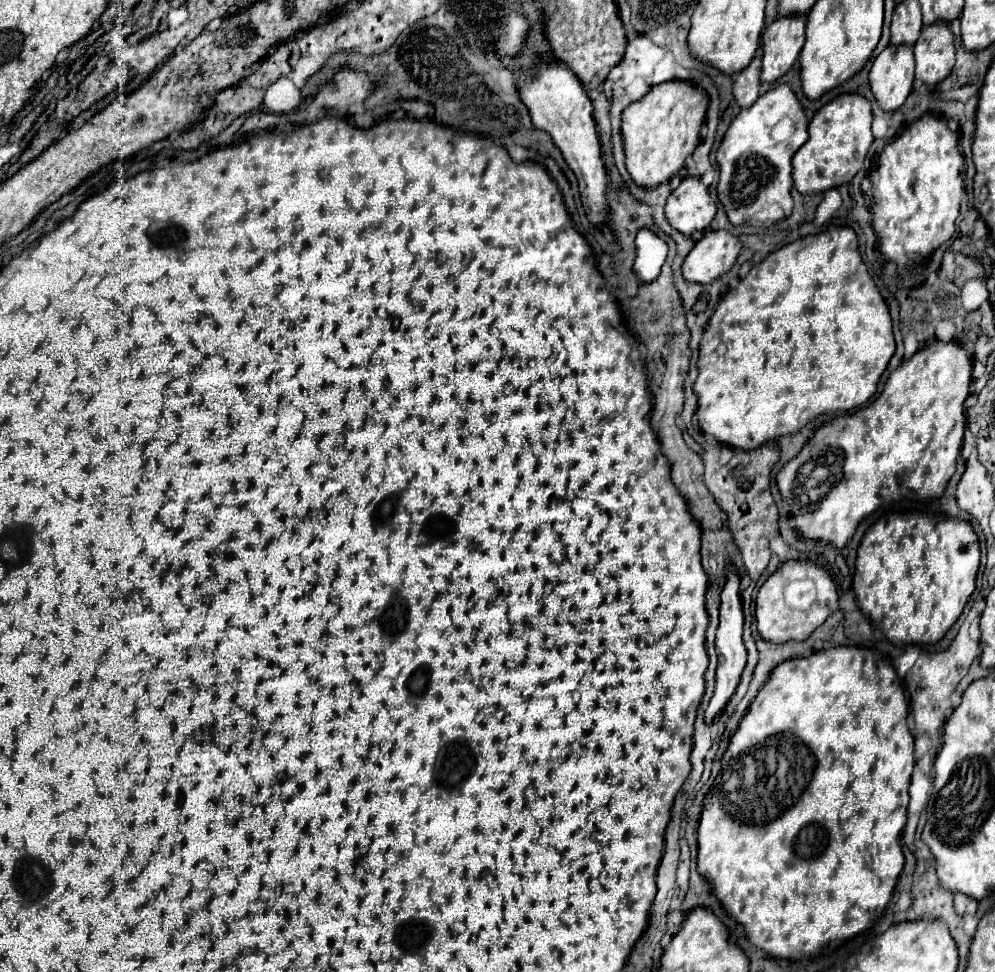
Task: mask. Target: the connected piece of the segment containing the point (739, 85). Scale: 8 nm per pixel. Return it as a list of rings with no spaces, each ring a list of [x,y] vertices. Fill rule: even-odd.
[[[756,54],[752,62],[734,78],[734,96],[742,108],[754,104],[754,100],[760,96],[760,90],[762,90],[760,60],[762,60],[760,54]]]

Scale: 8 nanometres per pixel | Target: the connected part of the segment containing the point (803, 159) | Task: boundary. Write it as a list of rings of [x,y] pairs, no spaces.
[[[838,94],[828,104],[824,104],[810,122],[810,138],[792,158],[794,188],[802,194],[810,194],[850,182],[862,168],[864,156],[874,140],[870,124],[872,106],[862,94]]]

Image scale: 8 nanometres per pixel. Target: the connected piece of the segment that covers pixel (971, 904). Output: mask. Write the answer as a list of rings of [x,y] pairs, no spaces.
[[[956,892],[954,894],[954,908],[956,912],[962,916],[962,914],[976,914],[976,908],[978,908],[978,902],[966,894],[960,894]]]

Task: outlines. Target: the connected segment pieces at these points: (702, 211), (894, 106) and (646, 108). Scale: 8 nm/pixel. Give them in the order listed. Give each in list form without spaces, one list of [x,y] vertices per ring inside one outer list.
[[[686,176],[664,208],[668,222],[682,234],[702,232],[716,216],[716,202],[700,176]]]
[[[886,46],[872,62],[870,88],[882,110],[898,110],[914,84],[914,48]]]
[[[668,80],[652,86],[650,92],[632,102],[622,112],[622,140],[626,150],[626,168],[632,180],[644,188],[668,182],[684,168],[688,154],[700,144],[700,128],[706,120],[710,98],[690,80]]]

